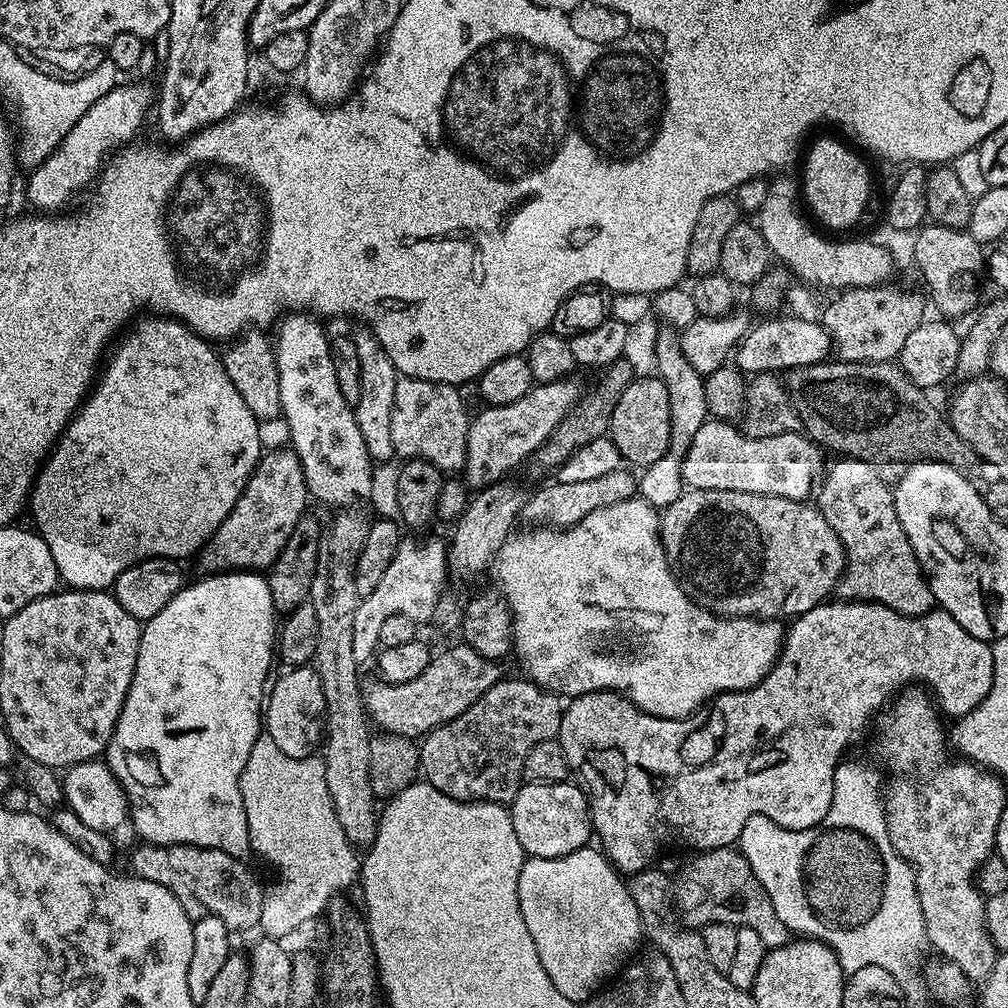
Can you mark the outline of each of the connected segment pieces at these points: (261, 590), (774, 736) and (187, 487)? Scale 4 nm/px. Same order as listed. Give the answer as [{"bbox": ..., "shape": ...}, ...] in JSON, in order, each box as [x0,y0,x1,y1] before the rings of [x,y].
[{"bbox":[106,572,278,861],"shape":[[[218,572],[215,574],[205,575],[204,580],[196,580],[185,583],[178,594],[174,594],[174,598],[170,598],[170,602],[166,602],[166,607],[158,610],[158,614],[154,614],[154,618],[143,621],[140,629],[140,645],[138,646],[138,662],[134,666],[134,678],[130,682],[130,690],[126,694],[126,702],[122,706],[122,714],[118,714],[118,722],[114,726],[114,734],[110,738],[106,749],[106,763],[108,769],[114,774],[114,778],[118,778],[118,782],[124,787],[124,792],[128,795],[128,807],[130,809],[130,828],[140,835],[139,839],[145,844],[161,844],[162,846],[170,846],[171,844],[189,844],[190,846],[198,846],[199,848],[213,848],[214,850],[222,850],[226,854],[230,854],[234,858],[247,861],[253,855],[252,843],[250,842],[250,830],[246,822],[246,806],[242,798],[242,790],[240,789],[240,779],[242,778],[242,770],[246,766],[246,758],[250,758],[250,750],[254,750],[254,742],[259,738],[262,731],[262,705],[266,700],[266,686],[264,683],[268,680],[268,671],[272,668],[272,658],[274,662],[274,653],[277,651],[278,637],[278,613],[272,595],[270,594],[270,586],[267,579],[260,572]]]},{"bbox":[558,600,994,874],"shape":[[[849,600],[847,602],[825,602],[814,606],[806,614],[795,617],[787,625],[784,633],[784,644],[780,647],[780,656],[776,659],[776,665],[766,674],[766,678],[762,678],[762,682],[758,682],[753,688],[747,688],[741,692],[723,692],[721,696],[716,697],[707,705],[706,710],[701,710],[692,713],[691,716],[685,716],[683,720],[667,720],[666,718],[658,718],[657,716],[651,716],[645,712],[641,712],[640,709],[635,708],[628,699],[621,696],[619,692],[587,692],[581,696],[571,697],[567,701],[566,707],[563,709],[560,718],[560,735],[558,737],[562,750],[566,754],[566,762],[568,763],[568,771],[574,777],[574,783],[577,788],[582,790],[582,794],[588,800],[588,813],[592,816],[592,831],[595,839],[600,839],[599,847],[602,849],[605,856],[608,857],[613,868],[621,874],[635,874],[637,872],[644,871],[653,863],[652,860],[659,854],[660,848],[668,848],[671,844],[677,844],[680,848],[696,848],[697,853],[708,851],[709,848],[731,848],[739,841],[742,834],[742,826],[746,826],[746,822],[751,816],[765,816],[770,818],[770,822],[774,822],[778,826],[782,826],[786,830],[806,830],[807,828],[813,828],[818,826],[822,822],[822,818],[826,818],[826,814],[830,810],[830,802],[834,798],[834,774],[836,768],[842,762],[844,751],[847,750],[848,744],[856,744],[864,736],[864,731],[872,724],[872,719],[876,715],[885,711],[886,705],[910,683],[922,685],[935,699],[938,701],[938,708],[945,717],[952,716],[951,718],[959,718],[970,714],[970,710],[974,710],[982,702],[982,698],[986,698],[986,694],[990,694],[990,686],[994,682],[994,654],[992,653],[992,644],[986,640],[979,640],[974,638],[974,634],[970,634],[966,630],[962,630],[962,626],[958,626],[958,622],[954,622],[954,618],[950,618],[950,614],[943,610],[933,610],[925,614],[925,616],[903,616],[901,612],[895,612],[890,610],[886,606],[881,604],[867,604],[865,600]]]},{"bbox":[30,314,262,592],"shape":[[[152,314],[147,318],[149,320],[137,319],[127,329],[128,337],[115,345],[116,353],[114,348],[107,357],[92,391],[88,393],[88,399],[69,420],[55,448],[40,465],[40,473],[36,475],[36,482],[30,493],[30,512],[32,508],[32,516],[36,519],[35,531],[40,533],[46,546],[50,546],[50,554],[54,554],[54,566],[58,570],[60,580],[68,583],[65,585],[72,590],[99,592],[111,589],[112,583],[116,581],[118,574],[122,574],[122,570],[155,556],[165,556],[171,560],[180,560],[185,558],[184,556],[195,557],[226,518],[226,514],[234,510],[234,502],[238,502],[262,455],[258,442],[257,418],[250,414],[246,402],[242,402],[242,394],[234,390],[234,382],[230,382],[230,374],[226,374],[223,359],[212,349],[215,347],[203,336],[186,327],[181,320],[159,314]]]}]

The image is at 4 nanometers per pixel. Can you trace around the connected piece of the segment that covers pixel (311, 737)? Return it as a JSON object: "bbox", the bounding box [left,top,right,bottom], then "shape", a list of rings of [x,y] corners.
{"bbox":[264,665,325,758],"shape":[[[311,665],[291,667],[284,673],[269,691],[264,708],[264,730],[284,754],[292,758],[308,757],[317,751],[324,736],[325,695],[321,678]]]}

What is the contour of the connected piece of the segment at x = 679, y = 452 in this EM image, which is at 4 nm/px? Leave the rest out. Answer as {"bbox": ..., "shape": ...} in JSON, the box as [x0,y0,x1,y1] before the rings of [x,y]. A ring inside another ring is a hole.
{"bbox":[638,326,709,510],"shape":[[[667,326],[657,327],[656,332],[656,368],[655,375],[666,386],[666,394],[670,394],[670,442],[668,452],[658,458],[638,476],[638,496],[657,510],[668,508],[674,502],[678,502],[680,495],[686,491],[680,478],[684,454],[690,450],[690,442],[694,442],[694,434],[709,419],[706,406],[706,386],[704,377],[686,362],[686,354],[682,354],[680,345],[680,332]]]}

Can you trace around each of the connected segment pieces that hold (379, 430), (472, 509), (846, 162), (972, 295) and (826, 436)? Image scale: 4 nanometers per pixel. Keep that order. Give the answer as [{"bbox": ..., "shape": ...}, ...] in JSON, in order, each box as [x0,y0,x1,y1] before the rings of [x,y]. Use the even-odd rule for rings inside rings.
[{"bbox":[351,326,398,461],"shape":[[[360,326],[357,332],[351,333],[354,350],[358,350],[358,374],[362,374],[362,390],[358,402],[354,406],[358,430],[362,430],[362,438],[366,441],[366,450],[372,455],[373,461],[393,459],[396,456],[394,441],[390,434],[390,414],[394,414],[394,386],[398,373],[394,362],[382,350],[382,342],[367,326]]]},{"bbox":[446,482,526,576],"shape":[[[497,482],[489,484],[477,491],[471,497],[466,506],[466,510],[455,521],[452,532],[452,544],[450,540],[450,549],[447,551],[446,560],[450,567],[450,572],[456,576],[476,576],[484,567],[491,565],[495,561],[500,548],[513,535],[514,529],[520,520],[520,511],[524,508],[526,492],[523,492],[516,484],[508,484],[509,482]]]},{"bbox":[804,140,872,228],"shape":[[[820,140],[808,152],[804,160],[804,200],[807,211],[817,216],[828,228],[852,228],[860,220],[868,195],[872,192],[872,180],[868,168],[860,161],[859,151],[851,152],[845,141]]]},{"bbox":[912,222,985,318],"shape":[[[931,222],[925,223],[923,227],[921,227],[919,231],[915,233],[914,239],[916,239],[916,241],[914,241],[912,244],[912,256],[914,259],[916,259],[916,264],[918,267],[920,267],[921,274],[924,275],[924,284],[926,287],[928,287],[928,292],[929,292],[929,293],[927,292],[927,295],[930,297],[930,300],[931,300],[930,295],[932,295],[932,300],[934,303],[936,303],[937,310],[940,311],[937,313],[939,313],[939,315],[944,318],[953,318],[952,316],[966,315],[967,312],[970,311],[972,307],[974,307],[973,309],[975,309],[977,307],[976,275],[979,274],[980,266],[984,262],[983,256],[984,256],[985,249],[982,247],[982,245],[980,245],[978,241],[974,239],[974,237],[972,237],[971,234],[963,228],[951,228],[950,226],[942,226],[941,224],[934,224]]]},{"bbox":[783,362,978,470],"shape":[[[825,362],[822,364],[815,364],[814,366],[806,366],[805,368],[792,368],[783,377],[784,387],[788,389],[788,397],[792,399],[792,405],[796,408],[796,413],[800,415],[800,423],[806,429],[807,435],[815,440],[820,445],[821,449],[828,448],[832,454],[839,454],[844,458],[851,458],[853,460],[865,460],[871,464],[885,466],[891,460],[908,460],[919,458],[920,460],[938,460],[942,464],[949,464],[951,468],[959,468],[961,470],[968,470],[972,463],[977,463],[978,457],[976,451],[970,447],[968,443],[961,438],[961,436],[952,429],[951,424],[948,423],[945,413],[940,412],[932,405],[932,400],[925,389],[920,388],[914,382],[910,382],[910,378],[901,370],[895,363],[889,362],[887,364],[849,364],[847,362]]]}]

